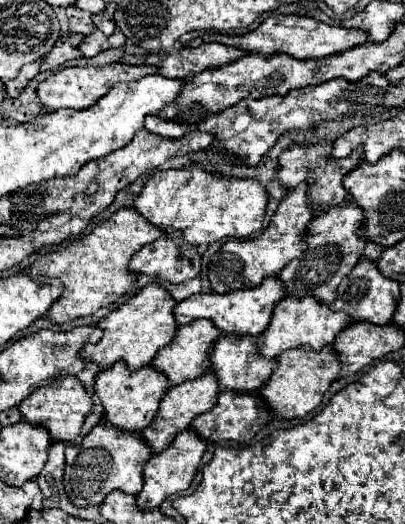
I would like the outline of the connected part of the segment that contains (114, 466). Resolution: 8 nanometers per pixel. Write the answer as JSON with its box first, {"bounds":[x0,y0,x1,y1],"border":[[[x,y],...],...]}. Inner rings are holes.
{"bounds":[64,423,152,507],"border":[[[98,423],[78,445],[66,447],[64,489],[74,507],[100,505],[104,497],[116,489],[138,495],[142,491],[142,467],[150,459],[152,451],[142,441],[140,433],[120,431],[108,423]]]}

